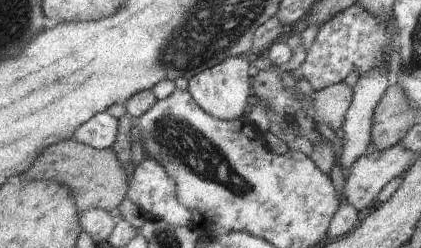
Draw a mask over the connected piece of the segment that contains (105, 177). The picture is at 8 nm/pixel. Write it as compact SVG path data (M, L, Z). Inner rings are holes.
M74 139L64 140L47 147L34 165L22 175L24 180L54 180L68 186L75 197L81 215L88 210L100 208L106 211L118 209L129 197L131 181L113 148L95 148Z

